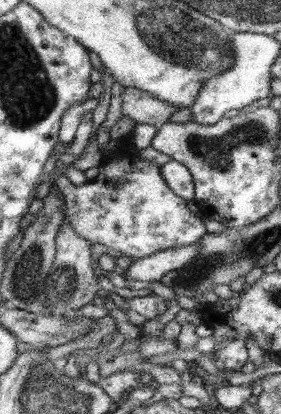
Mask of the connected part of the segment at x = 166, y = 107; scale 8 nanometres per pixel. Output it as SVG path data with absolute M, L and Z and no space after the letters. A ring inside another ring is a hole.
M123 87L121 97L122 114L139 125L151 124L157 129L169 122L171 114L178 109L175 105L161 101L137 88Z

